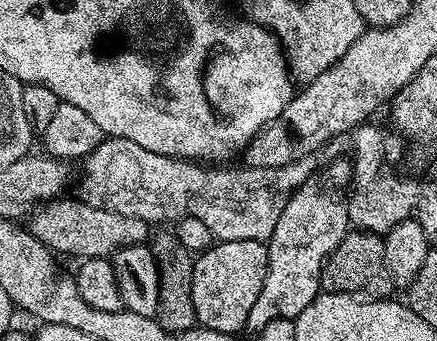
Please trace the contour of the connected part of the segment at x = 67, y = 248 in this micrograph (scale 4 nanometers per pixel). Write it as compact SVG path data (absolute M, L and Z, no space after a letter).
M68 196L52 199L40 205L31 215L27 229L54 253L71 254L78 259L102 258L112 255L122 246L144 245L151 236L151 226L137 217L121 216L107 209L87 205Z

